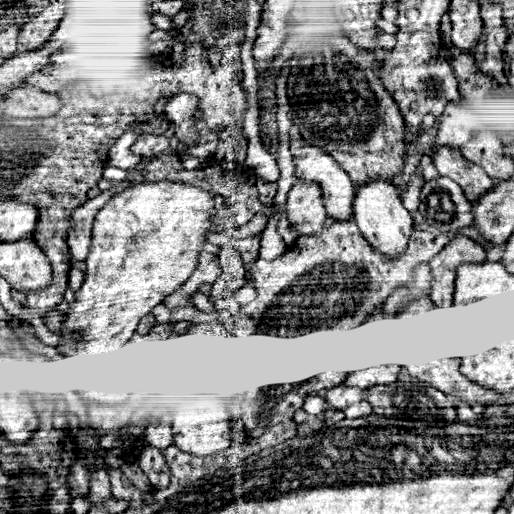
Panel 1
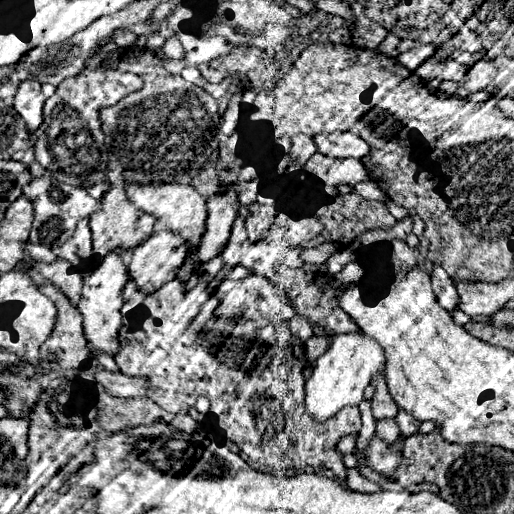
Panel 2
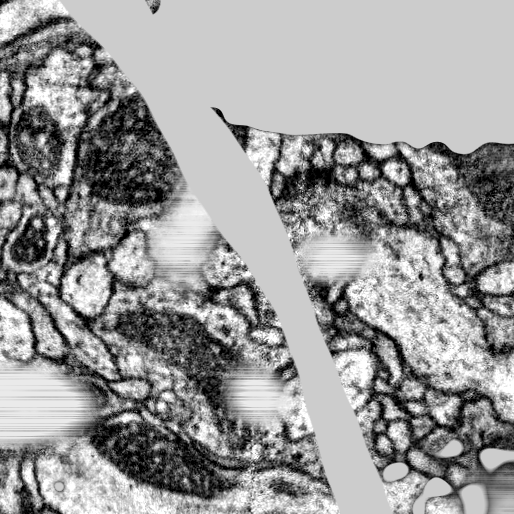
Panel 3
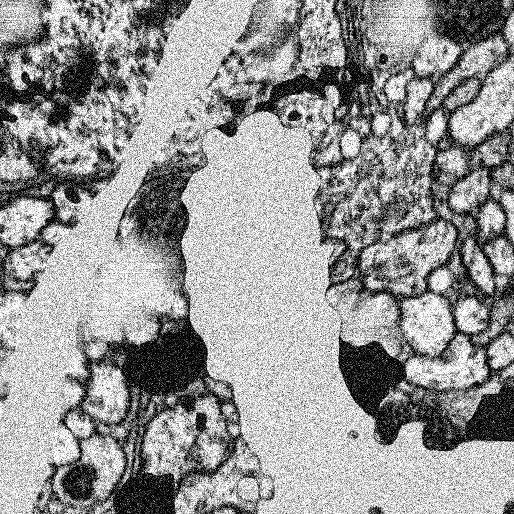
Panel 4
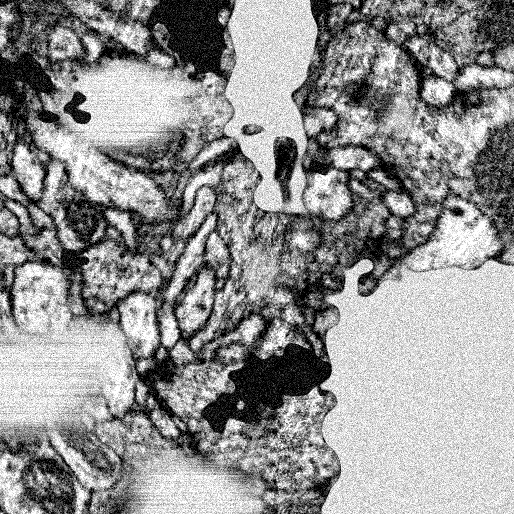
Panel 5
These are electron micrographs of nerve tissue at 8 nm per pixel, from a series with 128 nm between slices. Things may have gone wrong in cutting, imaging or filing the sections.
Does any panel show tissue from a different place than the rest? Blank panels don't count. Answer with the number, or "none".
4

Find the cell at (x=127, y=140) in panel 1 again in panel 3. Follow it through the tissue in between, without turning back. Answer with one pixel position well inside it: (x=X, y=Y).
(x=398, y=171)

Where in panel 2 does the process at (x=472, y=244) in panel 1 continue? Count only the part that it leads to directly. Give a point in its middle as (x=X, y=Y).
(x=66, y=350)

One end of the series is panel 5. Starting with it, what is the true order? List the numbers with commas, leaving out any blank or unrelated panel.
5, 2, 3, 1

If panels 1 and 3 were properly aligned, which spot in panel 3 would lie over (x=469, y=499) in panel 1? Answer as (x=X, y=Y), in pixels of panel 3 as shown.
(x=45, y=475)

